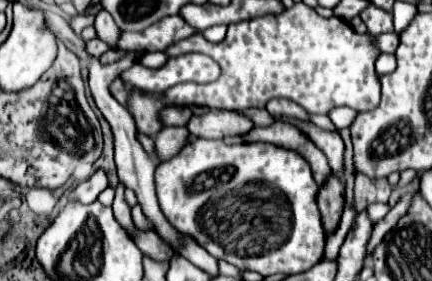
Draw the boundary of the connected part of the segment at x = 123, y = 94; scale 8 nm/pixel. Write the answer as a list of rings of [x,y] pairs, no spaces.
[[[117,78],[117,80],[111,84],[111,92],[113,92],[113,96],[115,96],[123,106],[127,106],[127,102],[129,102],[129,92],[125,90],[121,78]]]

